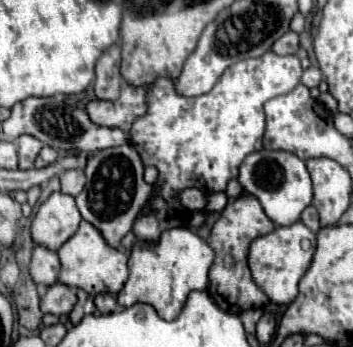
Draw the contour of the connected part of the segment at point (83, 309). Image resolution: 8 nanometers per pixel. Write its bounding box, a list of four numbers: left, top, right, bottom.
[71,291,97,325]

